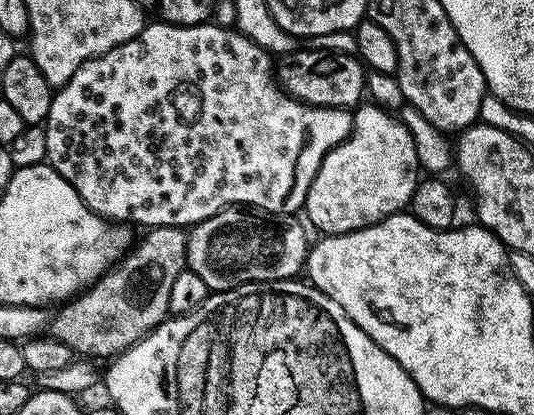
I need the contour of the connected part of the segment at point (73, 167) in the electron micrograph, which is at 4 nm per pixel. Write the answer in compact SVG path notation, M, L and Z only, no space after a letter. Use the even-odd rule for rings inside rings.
M161 21L147 22L142 32L136 37L132 37L132 41L124 41L124 45L120 45L116 49L112 49L108 53L104 53L95 59L84 61L84 65L80 65L80 69L76 69L76 73L72 73L72 77L65 85L54 91L54 100L48 109L48 117L46 118L44 128L46 132L46 157L45 162L56 169L56 173L60 173L60 177L64 177L64 181L68 181L68 185L72 185L72 189L76 189L76 193L85 201L90 211L101 215L103 219L109 219L119 225L135 225L139 223L142 229L152 227L185 227L187 229L194 224L204 221L208 217L212 217L216 213L220 213L226 207L252 207L259 211L267 211L273 215L289 215L301 212L306 206L306 198L308 197L308 189L312 185L312 181L316 177L316 173L320 169L320 165L324 161L324 157L336 145L340 145L350 135L350 130L354 124L354 116L345 107L318 107L310 103L302 102L287 94L278 85L275 80L275 68L272 66L272 56L270 52L264 50L260 45L252 42L247 35L242 34L237 29L229 31L226 27L217 27L214 21L197 23L196 25L180 25L179 23L164 23Z

